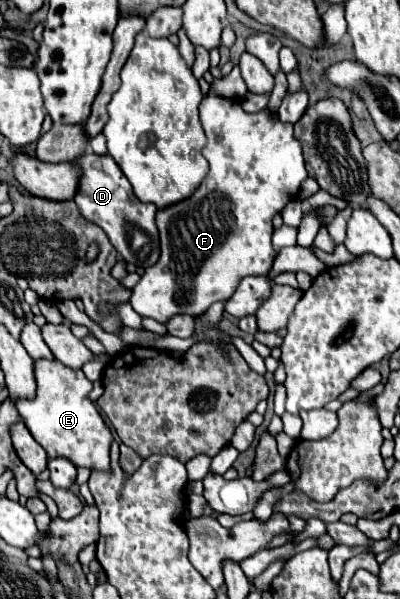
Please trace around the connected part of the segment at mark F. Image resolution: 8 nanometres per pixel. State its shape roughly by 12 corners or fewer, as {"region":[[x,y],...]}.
{"region":[[206,95],[210,173],[156,213],[130,297],[168,323],[276,257],[308,177],[292,125]]}

